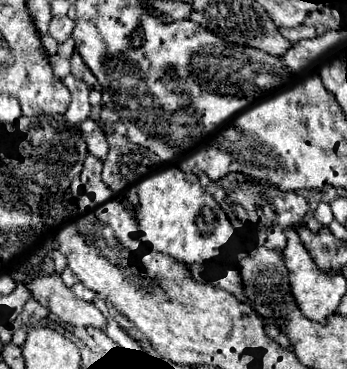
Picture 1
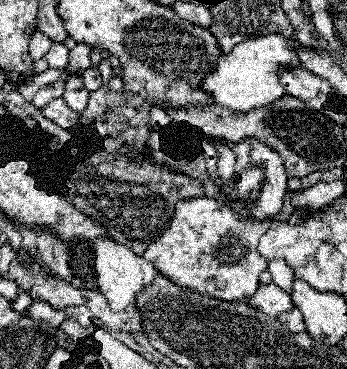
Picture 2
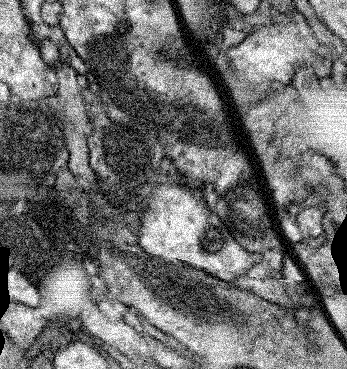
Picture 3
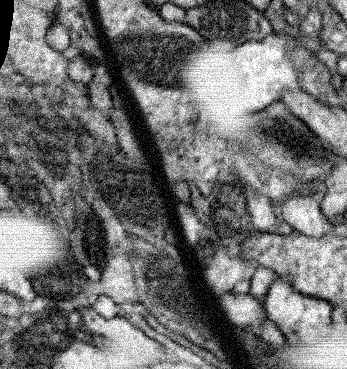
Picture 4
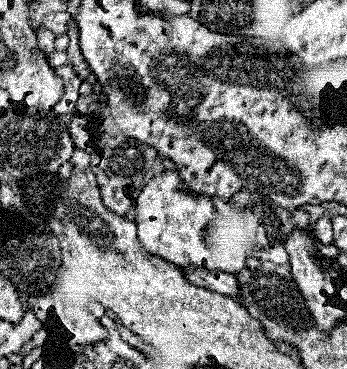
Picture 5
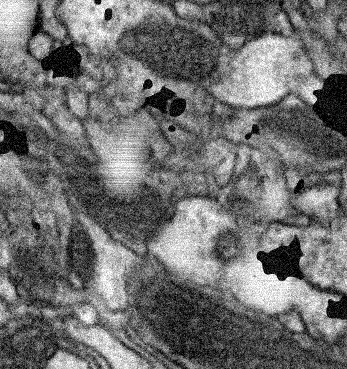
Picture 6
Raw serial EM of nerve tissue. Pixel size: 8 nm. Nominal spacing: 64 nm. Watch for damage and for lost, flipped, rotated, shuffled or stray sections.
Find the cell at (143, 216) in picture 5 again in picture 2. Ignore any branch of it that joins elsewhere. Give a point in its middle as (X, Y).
(206, 249)

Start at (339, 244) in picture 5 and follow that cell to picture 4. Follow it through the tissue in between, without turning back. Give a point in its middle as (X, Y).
(342, 183)

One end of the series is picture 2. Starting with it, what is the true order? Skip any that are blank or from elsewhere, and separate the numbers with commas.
2, 6, 4, 3, 1, 5

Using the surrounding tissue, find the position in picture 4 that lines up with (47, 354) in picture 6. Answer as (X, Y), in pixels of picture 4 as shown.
(62, 347)

